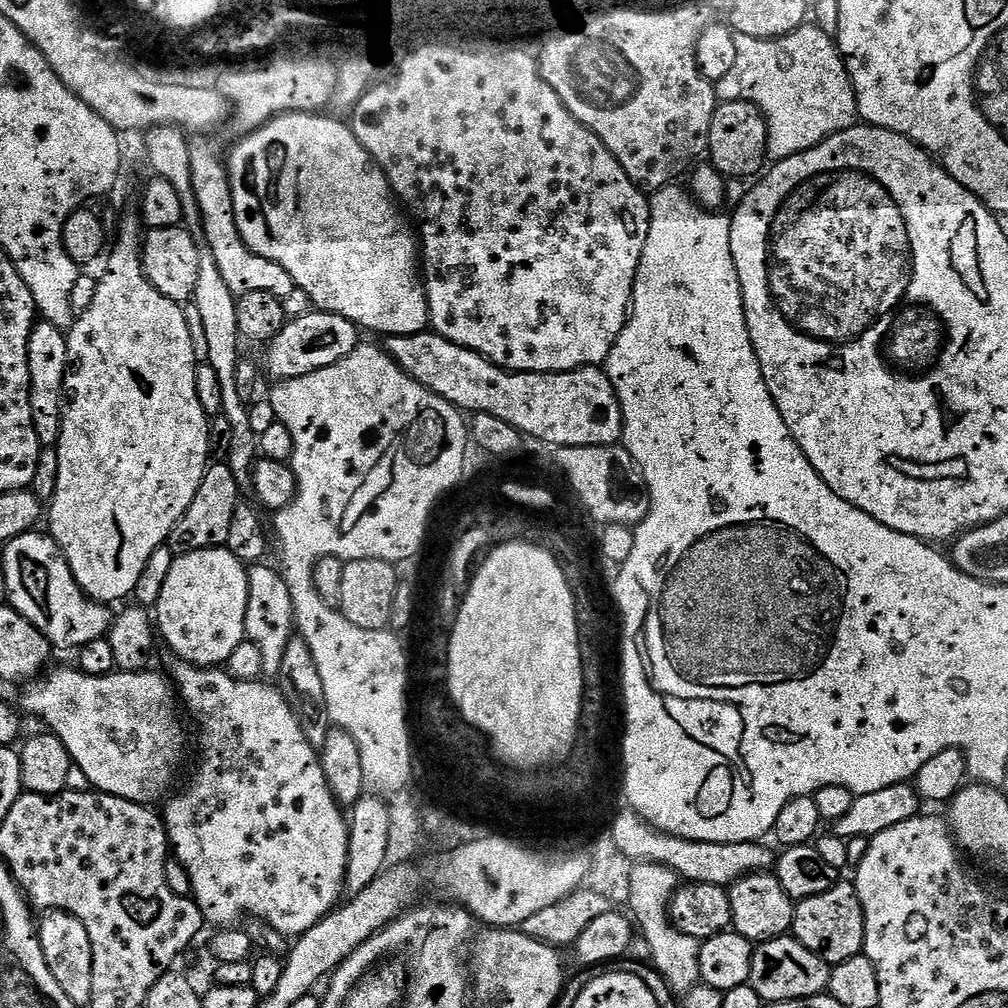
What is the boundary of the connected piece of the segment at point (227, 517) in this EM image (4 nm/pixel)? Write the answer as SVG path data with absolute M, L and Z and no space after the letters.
M227 462L209 463L204 472L202 486L194 494L194 502L182 514L180 521L168 536L167 547L172 549L173 557L185 556L207 548L223 548L230 538L230 522L234 522L234 510L242 502L242 489L235 481L234 473Z

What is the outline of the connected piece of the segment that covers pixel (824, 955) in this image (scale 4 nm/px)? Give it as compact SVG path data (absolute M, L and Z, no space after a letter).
M841 882L834 886L834 890L826 890L826 894L814 894L814 898L806 898L795 905L796 913L792 919L791 935L806 950L818 954L830 966L846 962L850 958L861 955L864 951L864 911L862 902L856 893L855 883Z

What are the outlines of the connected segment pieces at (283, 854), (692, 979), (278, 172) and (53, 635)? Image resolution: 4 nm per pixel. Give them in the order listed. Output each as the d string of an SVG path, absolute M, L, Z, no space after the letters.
M176 662L172 672L170 671L170 676L178 689L183 707L186 712L188 707L193 722L200 727L200 761L196 764L196 773L189 778L188 785L180 793L177 791L163 805L165 808L162 808L162 819L168 831L168 842L174 853L175 863L177 860L184 867L184 872L192 883L191 899L196 901L205 921L209 925L217 924L215 926L217 929L223 930L239 925L239 920L249 912L250 915L265 920L274 931L281 932L284 936L298 938L306 930L313 928L323 916L329 916L341 903L340 895L344 896L346 892L349 821L346 819L345 809L336 800L326 774L323 773L321 753L307 740L302 720L288 704L288 697L279 687L276 689L272 682L265 682L260 678L239 680L220 666L201 668L199 664L183 662Z
M636 862L630 874L630 896L627 903L631 919L635 927L644 935L648 943L648 952L652 955L651 963L664 975L664 980L677 994L687 994L701 983L699 970L699 954L701 941L688 937L669 920L669 904L678 889L678 877L666 866L661 864L645 864Z
M289 112L287 116L278 116L270 123L257 128L256 140L252 140L252 148L248 148L248 152L256 152L256 156L236 156L236 160L228 156L226 163L228 165L228 180L232 183L236 225L246 242L246 246L250 246L250 250L254 254L282 266L282 270L286 270L286 274L290 274L293 285L306 290L306 294L310 294L313 305L319 311L338 314L361 329L367 330L369 328L372 332L381 332L381 337L387 338L418 334L429 327L428 296L424 292L420 265L422 252L418 247L417 233L414 231L409 217L402 211L401 205L392 191L392 183L388 181L376 159L362 146L362 142L358 142L358 138L352 133L351 127L345 121L343 124L340 120L331 120L328 114Z
M40 530L24 532L3 545L2 552L7 603L47 636L53 649L84 648L107 637L114 619L113 609L99 600L91 600L80 589L63 551L51 535L43 536Z

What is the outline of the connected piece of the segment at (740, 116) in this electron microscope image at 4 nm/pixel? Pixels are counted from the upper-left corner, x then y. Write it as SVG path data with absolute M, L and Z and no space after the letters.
M745 100L717 103L716 113L710 122L706 156L712 167L717 168L725 178L733 176L736 180L744 180L747 176L755 177L768 160L768 123L762 110Z

